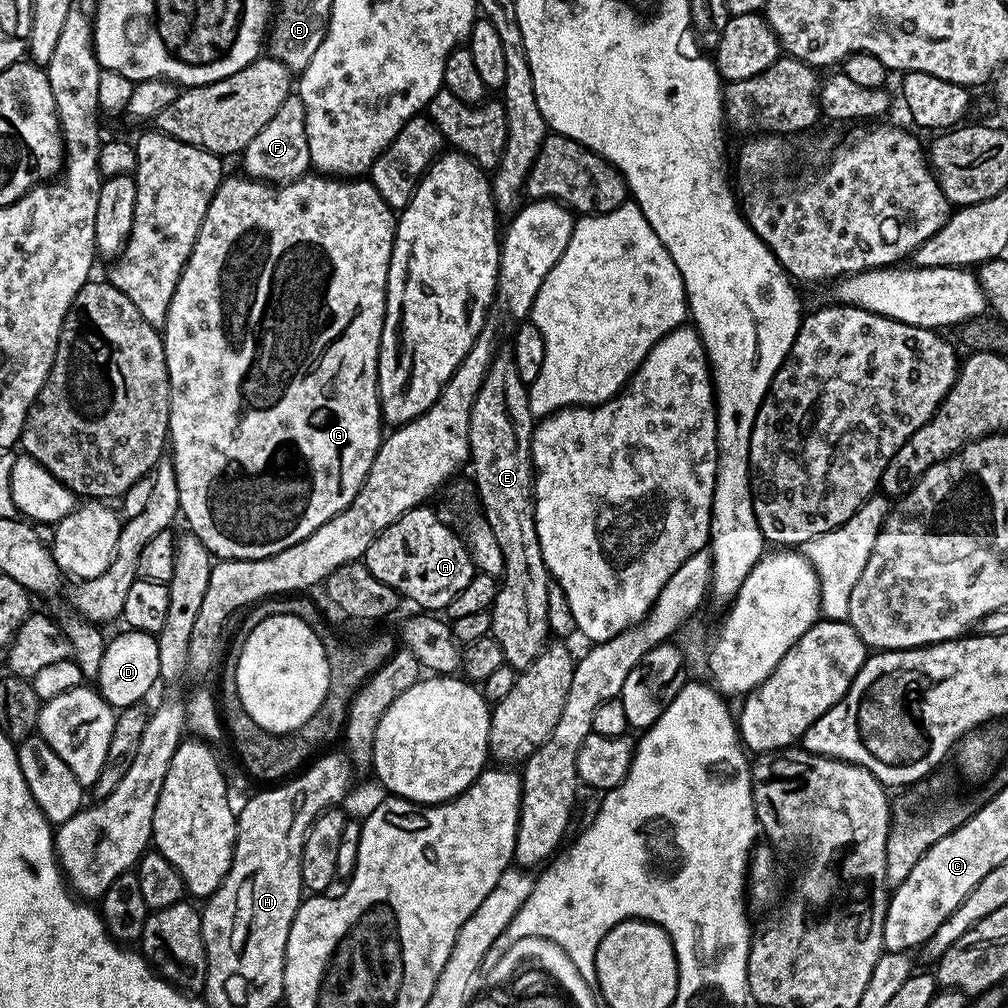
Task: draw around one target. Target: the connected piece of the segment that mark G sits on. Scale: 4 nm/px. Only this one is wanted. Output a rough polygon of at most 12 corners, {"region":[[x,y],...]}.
{"region":[[221,180],[162,325],[187,531],[270,558],[382,439],[397,213]]}

